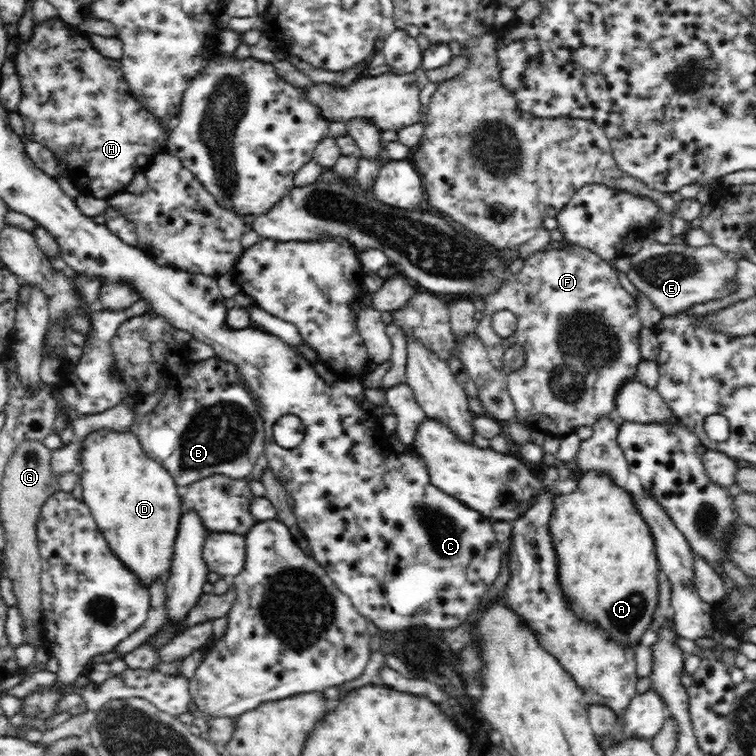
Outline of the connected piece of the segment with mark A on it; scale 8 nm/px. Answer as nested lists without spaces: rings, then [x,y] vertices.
[[[588,470],[586,476],[580,478],[578,488],[572,494],[558,495],[555,498],[554,510],[548,523],[551,533],[552,542],[556,542],[556,558],[560,558],[560,582],[564,582],[563,594],[568,594],[567,602],[572,602],[572,606],[576,606],[576,614],[580,614],[580,618],[588,618],[587,622],[595,622],[597,626],[604,626],[604,631],[608,630],[608,635],[612,634],[612,639],[618,640],[620,643],[631,643],[631,646],[638,646],[642,641],[642,636],[651,628],[654,614],[656,614],[656,606],[658,606],[658,581],[661,577],[660,565],[657,554],[654,552],[654,538],[650,527],[647,525],[646,519],[639,513],[638,507],[635,506],[633,496],[626,492],[625,488],[616,486],[614,478],[606,471]]]

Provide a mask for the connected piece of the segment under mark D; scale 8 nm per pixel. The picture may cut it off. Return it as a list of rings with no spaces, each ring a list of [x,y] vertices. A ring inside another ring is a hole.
[[[102,428],[98,432],[90,432],[84,438],[82,446],[84,446],[83,501],[88,505],[111,551],[127,566],[128,570],[138,574],[148,587],[158,578],[167,578],[172,568],[172,550],[176,542],[180,516],[184,511],[175,479],[162,463],[156,462],[144,452],[139,439],[132,432],[116,434],[115,430],[112,432]]]

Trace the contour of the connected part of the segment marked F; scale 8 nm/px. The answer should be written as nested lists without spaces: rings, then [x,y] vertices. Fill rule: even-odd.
[[[578,245],[564,250],[534,252],[523,264],[518,274],[503,282],[495,293],[482,298],[485,308],[475,330],[495,368],[503,367],[504,353],[512,345],[520,345],[526,352],[524,366],[507,375],[508,391],[516,408],[515,420],[531,429],[560,437],[582,426],[594,427],[601,417],[617,420],[614,415],[617,391],[622,384],[635,378],[637,366],[643,361],[638,340],[642,322],[635,300],[620,285],[611,262]],[[504,309],[511,310],[518,318],[517,329],[507,338],[500,337],[492,329],[492,315]]]

